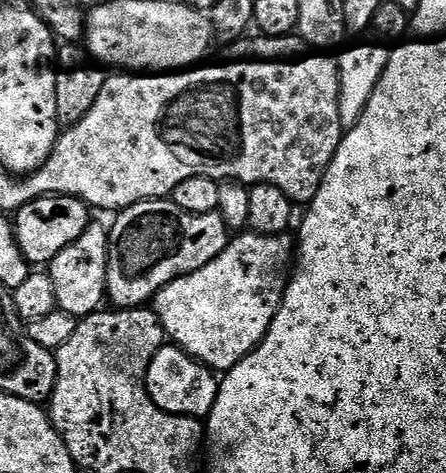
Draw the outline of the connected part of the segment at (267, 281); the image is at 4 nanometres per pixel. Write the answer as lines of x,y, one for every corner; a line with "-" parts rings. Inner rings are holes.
242,232
231,237
230,243
204,268
188,276
172,280
152,299
152,309
158,315
167,339
197,362
204,363
215,372
230,370
244,356
252,353
262,343
274,319
274,313
282,307
286,285
292,277
292,267
296,261
296,242
289,233
277,234
269,238
263,234

